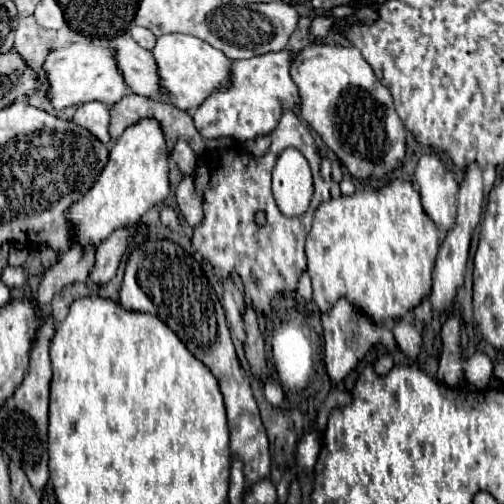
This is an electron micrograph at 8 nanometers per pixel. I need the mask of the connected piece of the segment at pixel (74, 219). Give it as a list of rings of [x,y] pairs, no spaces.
[[[144,118],[128,126],[112,146],[110,160],[98,182],[68,210],[68,220],[78,226],[76,242],[100,244],[116,228],[136,224],[148,208],[164,202],[170,194],[168,160],[166,136],[158,120]]]

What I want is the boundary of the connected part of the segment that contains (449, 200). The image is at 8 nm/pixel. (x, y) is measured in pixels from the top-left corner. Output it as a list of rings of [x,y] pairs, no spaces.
[[[424,154],[418,160],[414,182],[422,198],[426,214],[434,220],[440,232],[448,232],[456,220],[456,192],[458,184],[450,170],[444,168],[436,154]]]

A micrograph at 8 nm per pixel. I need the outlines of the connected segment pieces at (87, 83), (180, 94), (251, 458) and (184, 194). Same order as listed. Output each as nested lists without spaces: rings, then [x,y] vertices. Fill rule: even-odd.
[[[80,42],[70,48],[56,48],[48,54],[44,64],[50,80],[50,100],[56,110],[98,100],[106,106],[114,106],[126,94],[126,82],[116,66],[114,50],[106,42]]]
[[[168,34],[158,38],[156,48],[152,50],[158,62],[158,74],[162,78],[162,88],[168,92],[168,102],[180,110],[198,108],[212,92],[224,90],[230,86],[232,62],[224,56],[222,50],[210,46],[208,42],[188,36],[188,34]]]
[[[142,242],[130,256],[122,290],[120,304],[126,310],[148,312],[158,316],[166,326],[170,326],[186,348],[216,376],[220,390],[224,394],[224,404],[228,412],[230,426],[230,450],[232,458],[244,464],[244,486],[246,492],[260,480],[270,476],[270,448],[266,430],[262,426],[256,400],[252,396],[250,380],[244,374],[230,332],[226,326],[222,304],[204,276],[200,264],[188,256],[176,242]]]
[[[184,176],[184,180],[178,184],[176,198],[178,198],[178,208],[186,218],[186,222],[190,226],[198,226],[204,218],[204,212],[202,212],[202,198],[194,186],[192,176]]]

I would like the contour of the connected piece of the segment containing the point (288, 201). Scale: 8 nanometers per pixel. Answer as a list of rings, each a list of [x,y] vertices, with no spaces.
[[[286,148],[282,154],[282,160],[294,158],[296,170],[290,170],[290,164],[278,164],[278,168],[274,168],[274,198],[284,216],[302,216],[314,194],[310,164],[302,154],[296,154],[300,152],[294,148]]]

